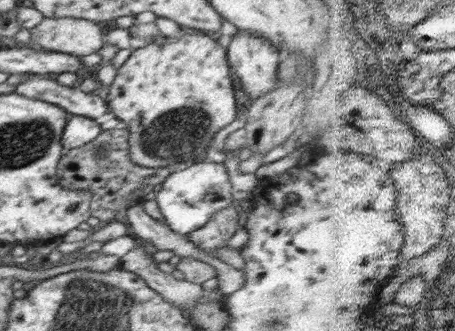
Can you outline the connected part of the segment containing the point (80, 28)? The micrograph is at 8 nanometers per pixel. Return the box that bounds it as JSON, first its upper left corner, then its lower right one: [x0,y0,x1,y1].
[29,16,104,57]

